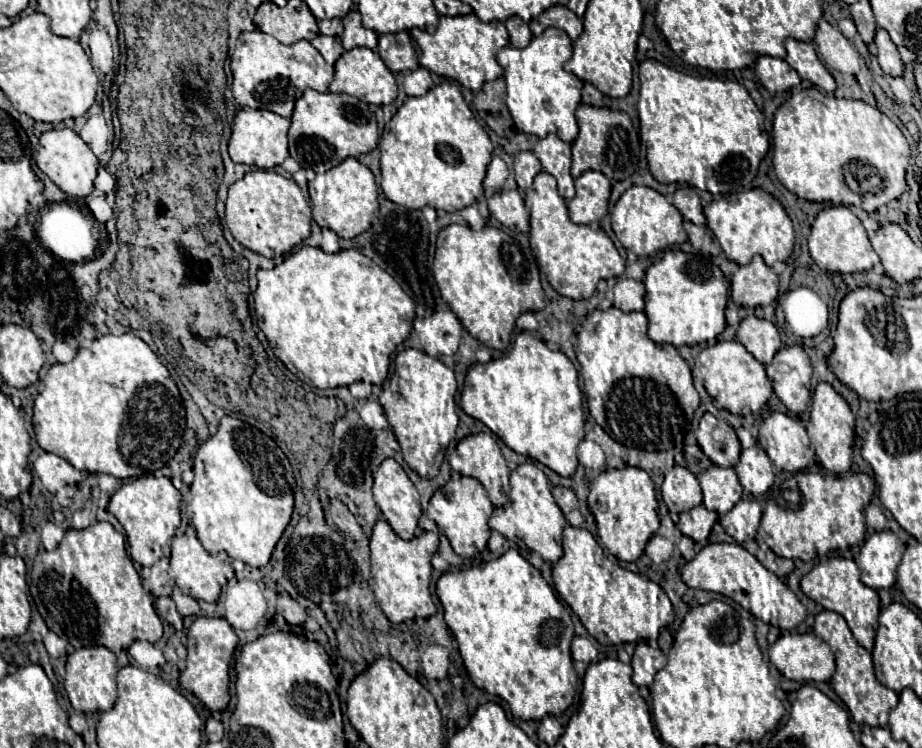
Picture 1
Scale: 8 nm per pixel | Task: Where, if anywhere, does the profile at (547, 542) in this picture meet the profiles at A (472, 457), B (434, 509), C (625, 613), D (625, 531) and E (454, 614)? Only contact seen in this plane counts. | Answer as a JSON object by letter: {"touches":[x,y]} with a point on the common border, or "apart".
{"A":{"touches":[509,490]},"B":{"touches":[489,519]},"C":{"touches":[562,546]},"D":"apart","E":{"touches":[517,548]}}

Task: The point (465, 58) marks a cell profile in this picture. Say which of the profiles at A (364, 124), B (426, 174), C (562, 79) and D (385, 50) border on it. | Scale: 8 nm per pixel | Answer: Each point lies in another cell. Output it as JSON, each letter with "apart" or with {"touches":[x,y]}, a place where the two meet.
{"A":"apart","B":{"touches":[452,81]},"C":{"touches":[497,60]},"D":{"touches":[414,48]}}

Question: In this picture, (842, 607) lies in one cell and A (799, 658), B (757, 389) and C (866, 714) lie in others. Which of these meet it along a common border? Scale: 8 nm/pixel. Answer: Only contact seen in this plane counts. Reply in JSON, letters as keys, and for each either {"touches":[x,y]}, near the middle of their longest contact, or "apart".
{"A":"apart","B":"apart","C":{"touches":[848,626]}}

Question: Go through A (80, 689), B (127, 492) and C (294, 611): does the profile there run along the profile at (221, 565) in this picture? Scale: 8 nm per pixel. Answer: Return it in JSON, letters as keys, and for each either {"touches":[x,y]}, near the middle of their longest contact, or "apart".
{"A":"apart","B":{"touches":[169,560]},"C":"apart"}

